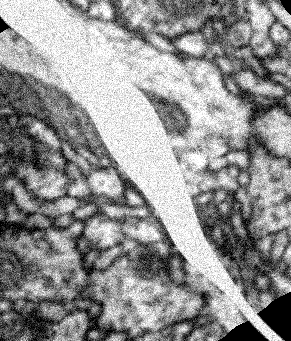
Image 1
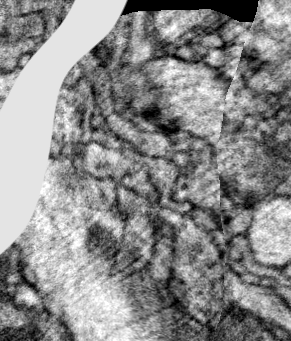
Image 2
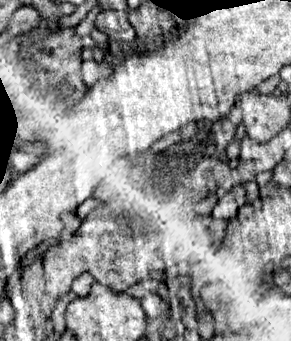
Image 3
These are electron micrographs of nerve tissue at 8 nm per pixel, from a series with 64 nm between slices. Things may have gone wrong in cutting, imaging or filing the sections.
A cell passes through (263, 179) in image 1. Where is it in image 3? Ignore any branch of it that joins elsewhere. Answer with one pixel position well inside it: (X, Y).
(264, 115)

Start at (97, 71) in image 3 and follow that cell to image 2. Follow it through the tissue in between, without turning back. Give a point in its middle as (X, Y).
(26, 296)

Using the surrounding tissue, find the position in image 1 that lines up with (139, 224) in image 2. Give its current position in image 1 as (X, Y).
(106, 182)

